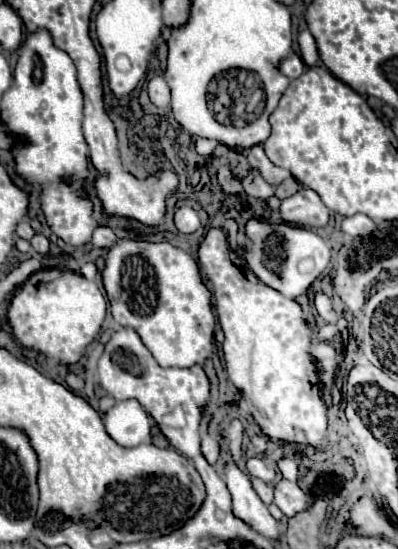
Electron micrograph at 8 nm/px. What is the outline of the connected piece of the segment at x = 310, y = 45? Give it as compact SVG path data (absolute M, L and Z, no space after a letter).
M303 30L299 34L299 48L301 48L301 60L311 68L317 64L319 54L317 54L317 46L315 46L315 38L311 38L309 30Z

